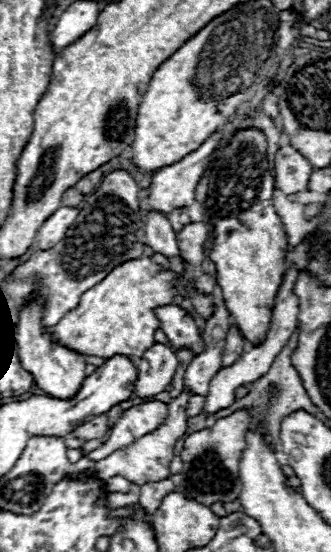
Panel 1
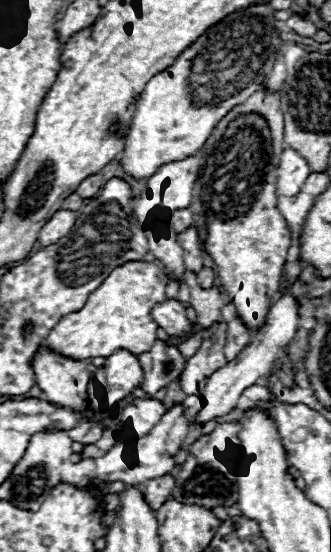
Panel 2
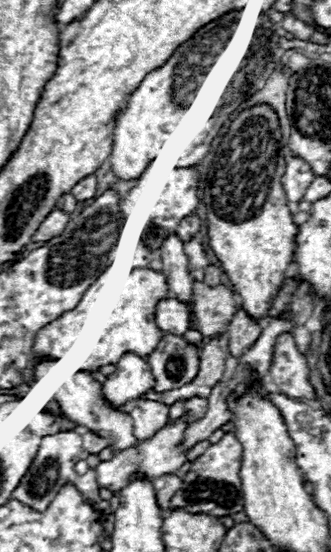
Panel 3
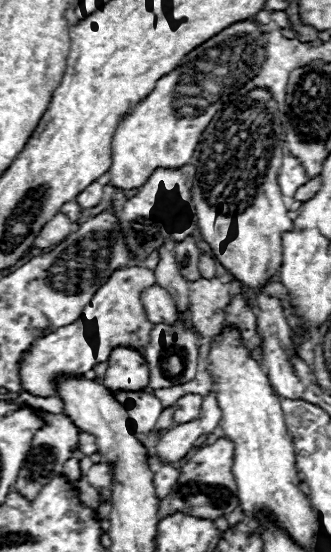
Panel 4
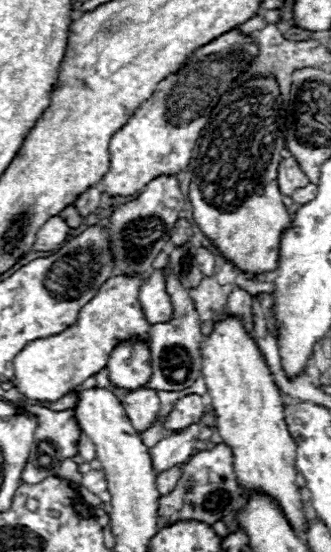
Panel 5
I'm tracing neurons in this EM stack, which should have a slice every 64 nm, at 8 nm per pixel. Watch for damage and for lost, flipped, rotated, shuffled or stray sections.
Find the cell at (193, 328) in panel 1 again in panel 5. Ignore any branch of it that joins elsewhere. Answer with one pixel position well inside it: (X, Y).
(157, 306)

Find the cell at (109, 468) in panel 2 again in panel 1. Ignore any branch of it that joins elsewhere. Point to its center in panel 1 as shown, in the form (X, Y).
(147, 461)

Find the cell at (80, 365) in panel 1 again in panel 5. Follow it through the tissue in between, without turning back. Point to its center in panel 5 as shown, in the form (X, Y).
(132, 481)

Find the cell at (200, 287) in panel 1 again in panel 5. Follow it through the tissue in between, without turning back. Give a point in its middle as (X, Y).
(205, 259)

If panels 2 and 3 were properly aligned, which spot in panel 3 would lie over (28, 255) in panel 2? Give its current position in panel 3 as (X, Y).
(24, 252)

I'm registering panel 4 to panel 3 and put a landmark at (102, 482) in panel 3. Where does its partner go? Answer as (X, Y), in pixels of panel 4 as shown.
(97, 479)

